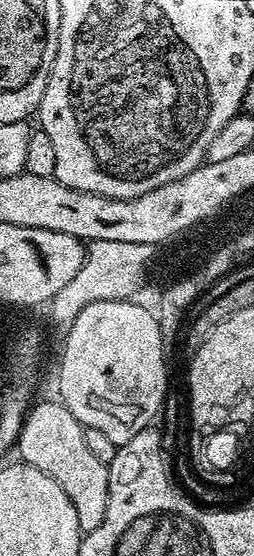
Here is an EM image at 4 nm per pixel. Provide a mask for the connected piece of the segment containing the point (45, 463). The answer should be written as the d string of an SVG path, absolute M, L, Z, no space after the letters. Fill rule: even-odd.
M47 400L44 404L36 403L28 412L18 438L18 459L24 464L41 470L41 474L49 474L49 478L53 478L53 482L57 482L57 486L61 486L61 490L69 494L69 502L73 502L73 510L77 510L79 531L86 534L97 530L97 526L101 526L101 518L105 518L105 502L109 502L107 465L102 464L87 448L84 427L79 423L79 419L63 403L52 400Z

